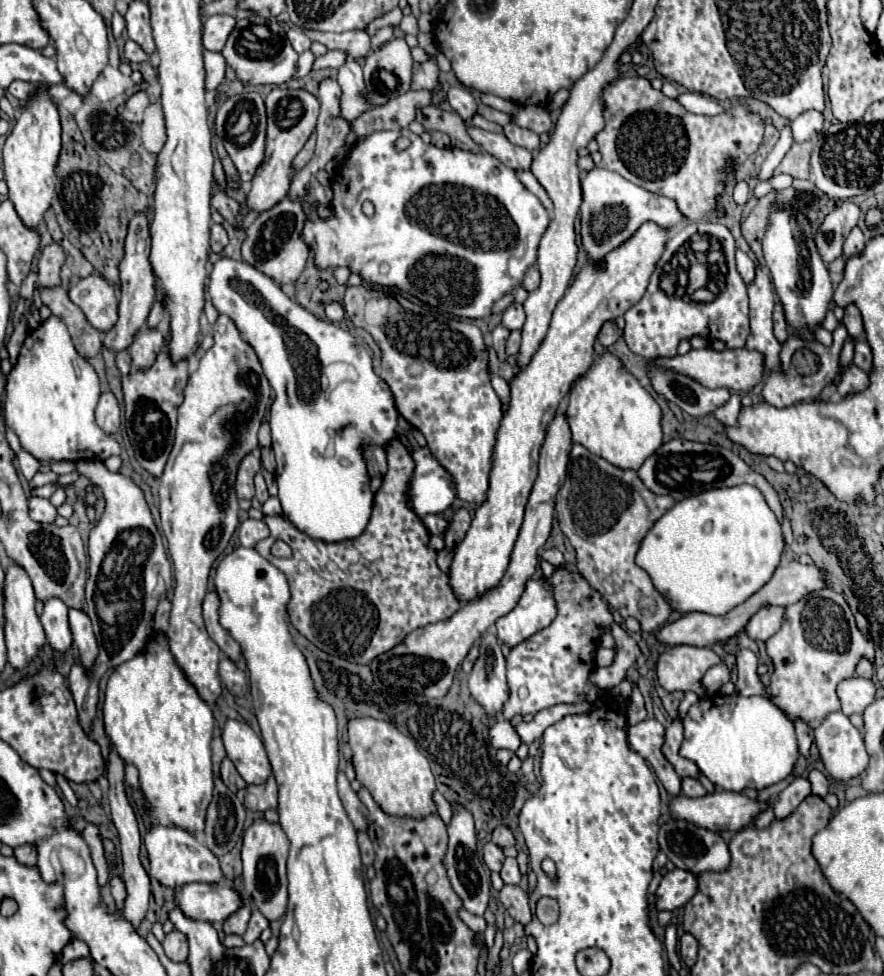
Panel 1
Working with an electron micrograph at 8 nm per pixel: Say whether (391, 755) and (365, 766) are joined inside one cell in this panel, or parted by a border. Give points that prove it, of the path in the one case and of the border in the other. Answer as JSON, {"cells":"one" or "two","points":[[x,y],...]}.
{"cells":"one","points":[[379,763]]}

